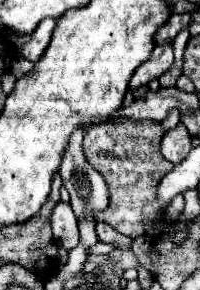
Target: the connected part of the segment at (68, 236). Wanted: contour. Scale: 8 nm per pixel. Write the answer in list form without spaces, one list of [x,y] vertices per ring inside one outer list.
[[[67,203],[63,207],[55,207],[51,215],[51,227],[55,242],[67,250],[79,245],[79,229],[77,219]]]

